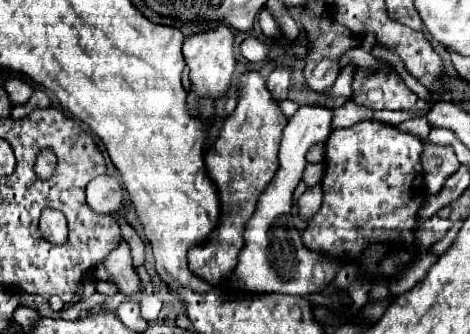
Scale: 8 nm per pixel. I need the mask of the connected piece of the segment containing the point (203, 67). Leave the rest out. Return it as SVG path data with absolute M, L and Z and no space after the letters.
M219 25L201 33L193 33L185 39L183 43L183 57L189 67L189 79L191 79L191 91L189 91L189 107L195 107L195 101L201 97L221 97L229 85L231 85L231 75L235 69L235 33L233 29Z

